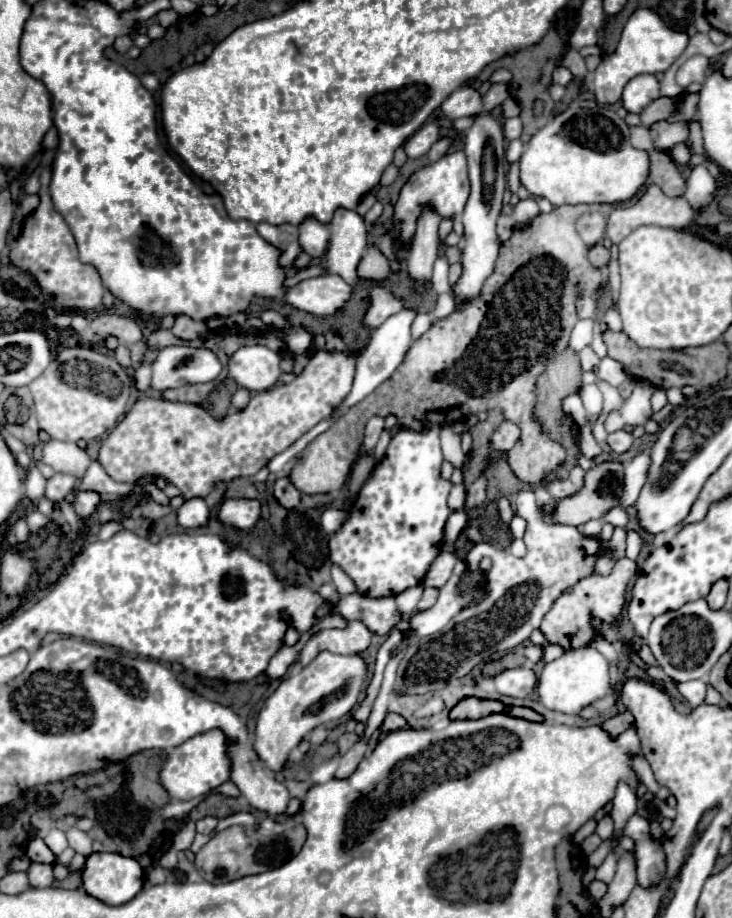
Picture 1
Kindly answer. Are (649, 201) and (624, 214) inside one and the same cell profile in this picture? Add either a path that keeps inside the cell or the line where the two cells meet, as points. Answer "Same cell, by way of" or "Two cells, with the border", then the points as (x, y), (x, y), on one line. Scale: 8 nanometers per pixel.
Same cell, by way of (640, 213)

